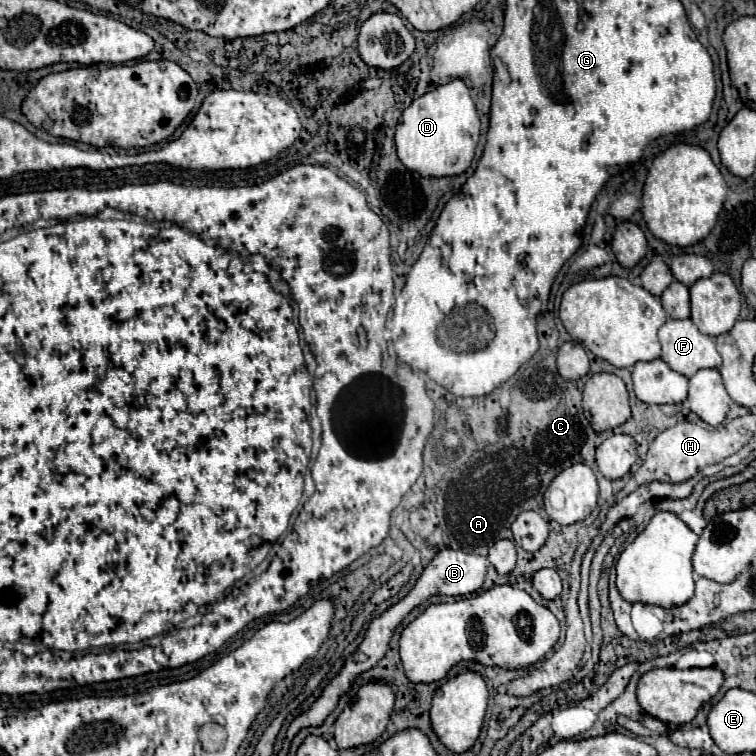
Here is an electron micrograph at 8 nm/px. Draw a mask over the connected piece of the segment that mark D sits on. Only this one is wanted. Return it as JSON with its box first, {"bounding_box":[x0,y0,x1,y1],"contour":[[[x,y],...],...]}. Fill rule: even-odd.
{"bounding_box":[396,80,480,176],"contour":[[[450,80],[432,92],[416,98],[400,116],[396,126],[396,148],[400,162],[422,176],[458,176],[474,160],[480,138],[480,120],[468,86],[462,80]]]}

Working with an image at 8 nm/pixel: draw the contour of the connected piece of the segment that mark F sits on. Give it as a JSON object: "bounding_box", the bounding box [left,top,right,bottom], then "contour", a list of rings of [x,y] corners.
{"bounding_box":[660,320,720,378],"contour":[[[668,320],[660,332],[662,360],[678,374],[690,378],[702,368],[720,368],[716,338],[702,334],[692,320]]]}

